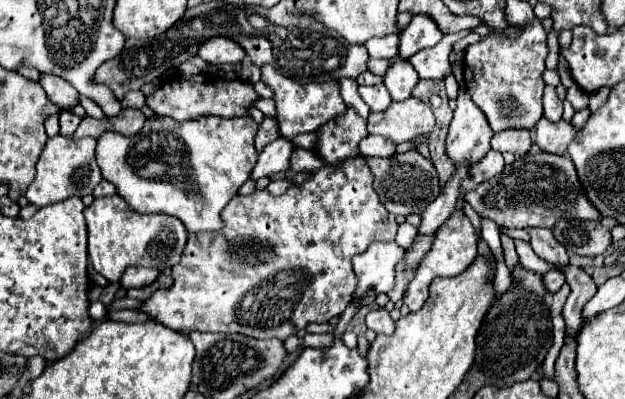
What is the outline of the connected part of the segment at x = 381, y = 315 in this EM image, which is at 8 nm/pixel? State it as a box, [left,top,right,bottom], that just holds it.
[367,309,395,335]

